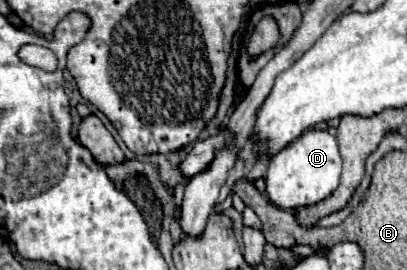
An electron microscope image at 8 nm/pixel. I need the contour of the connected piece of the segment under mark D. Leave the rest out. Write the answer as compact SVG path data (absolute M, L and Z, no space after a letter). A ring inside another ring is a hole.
M308 130L288 148L280 150L274 158L270 158L270 168L266 176L268 200L282 210L296 210L302 206L318 204L338 188L340 170L342 158L336 138L324 130Z

